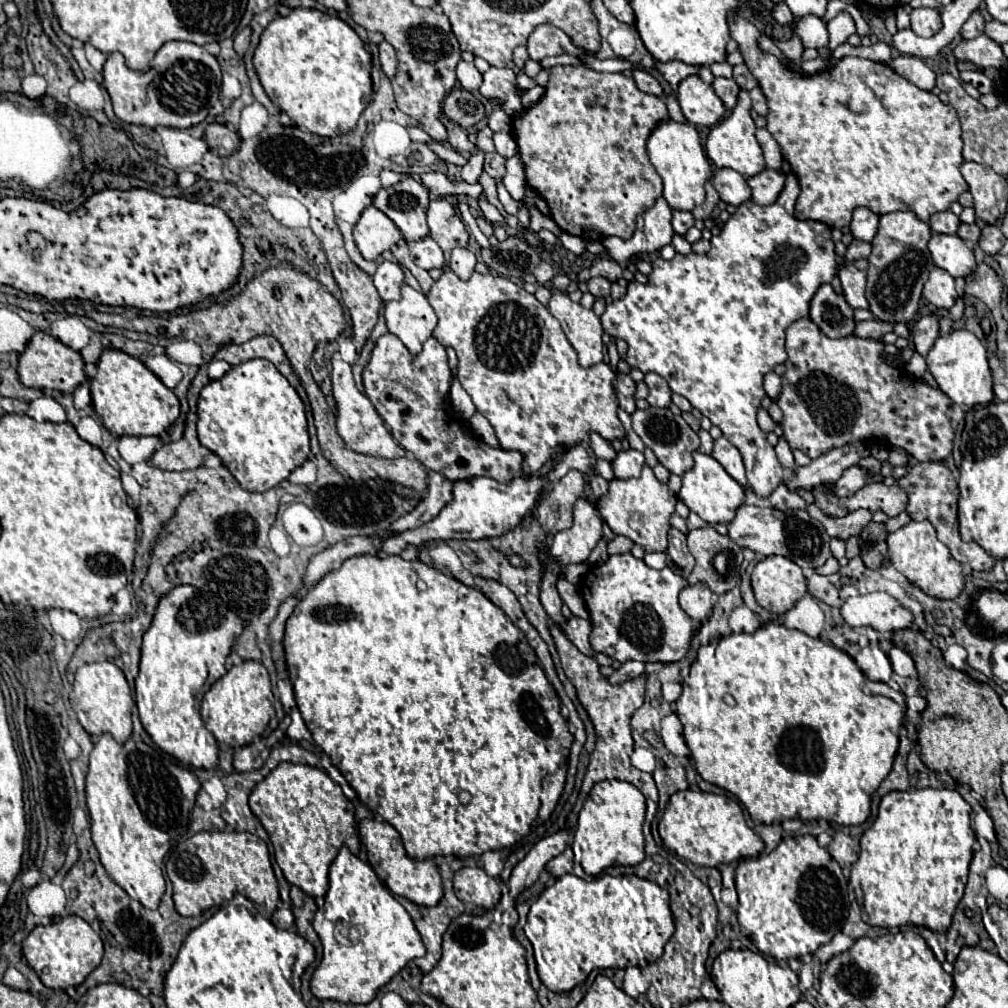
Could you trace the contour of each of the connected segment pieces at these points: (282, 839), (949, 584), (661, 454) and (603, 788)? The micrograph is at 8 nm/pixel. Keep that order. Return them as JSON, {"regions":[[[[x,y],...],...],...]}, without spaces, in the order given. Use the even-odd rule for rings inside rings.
{"regions":[[[[282,762],[278,768],[274,768],[262,782],[256,784],[256,788],[250,794],[250,808],[262,822],[264,830],[270,836],[270,842],[274,846],[274,856],[278,866],[282,868],[286,880],[298,888],[302,888],[308,896],[320,898],[328,890],[328,868],[332,860],[336,858],[338,850],[342,846],[348,846],[354,854],[360,850],[360,838],[356,832],[356,818],[354,818],[354,806],[352,802],[342,794],[342,788],[322,770],[306,766],[306,764],[292,764]]],[[[928,520],[910,522],[900,530],[892,532],[888,538],[888,554],[892,566],[904,574],[912,584],[916,584],[922,592],[932,598],[956,598],[964,588],[962,564],[956,562],[946,544],[936,538],[936,530]]],[[[648,408],[636,410],[632,414],[632,430],[642,438],[642,442],[652,448],[656,458],[674,474],[684,474],[684,470],[692,468],[692,452],[700,448],[698,434],[684,422],[682,416],[672,414],[668,408]]],[[[616,780],[598,782],[584,802],[571,845],[575,860],[584,868],[584,872],[598,876],[610,866],[640,864],[644,860],[644,814],[646,802],[636,786]]]]}

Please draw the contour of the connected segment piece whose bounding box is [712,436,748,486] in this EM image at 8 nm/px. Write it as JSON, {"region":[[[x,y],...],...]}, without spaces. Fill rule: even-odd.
{"region":[[[724,436],[718,438],[714,442],[714,452],[712,456],[724,466],[724,470],[734,478],[738,480],[742,486],[746,486],[746,474],[744,474],[744,464],[742,464],[742,456],[738,452],[736,446],[732,446]]]}

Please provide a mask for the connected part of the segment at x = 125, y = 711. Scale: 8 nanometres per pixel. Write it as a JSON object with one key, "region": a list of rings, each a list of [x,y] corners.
{"region":[[[94,662],[80,666],[76,670],[76,680],[72,684],[70,704],[76,712],[78,722],[90,736],[102,736],[108,732],[120,744],[124,744],[130,738],[134,700],[130,696],[130,686],[126,682],[124,672],[114,662]]]}

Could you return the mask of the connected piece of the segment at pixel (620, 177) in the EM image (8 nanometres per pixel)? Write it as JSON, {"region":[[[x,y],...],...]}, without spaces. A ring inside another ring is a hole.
{"region":[[[554,66],[542,100],[518,114],[512,124],[514,140],[526,168],[526,182],[548,202],[552,220],[564,232],[576,234],[588,242],[606,236],[632,238],[636,216],[662,196],[662,182],[646,154],[646,140],[650,130],[664,118],[668,118],[664,100],[640,92],[634,78],[594,72],[584,66]]]}

